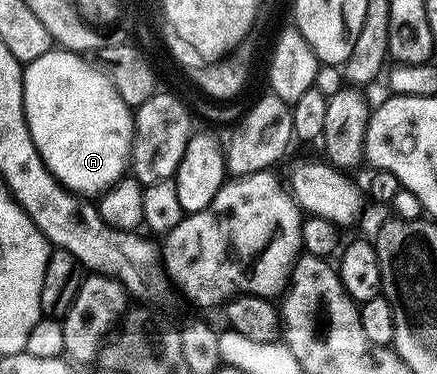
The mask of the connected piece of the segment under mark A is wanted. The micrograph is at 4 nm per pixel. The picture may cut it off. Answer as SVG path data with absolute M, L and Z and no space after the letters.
M52 50L23 68L23 112L27 115L27 125L39 157L55 179L70 192L102 194L123 179L128 171L131 143L135 137L132 105L124 102L105 73L80 53Z

